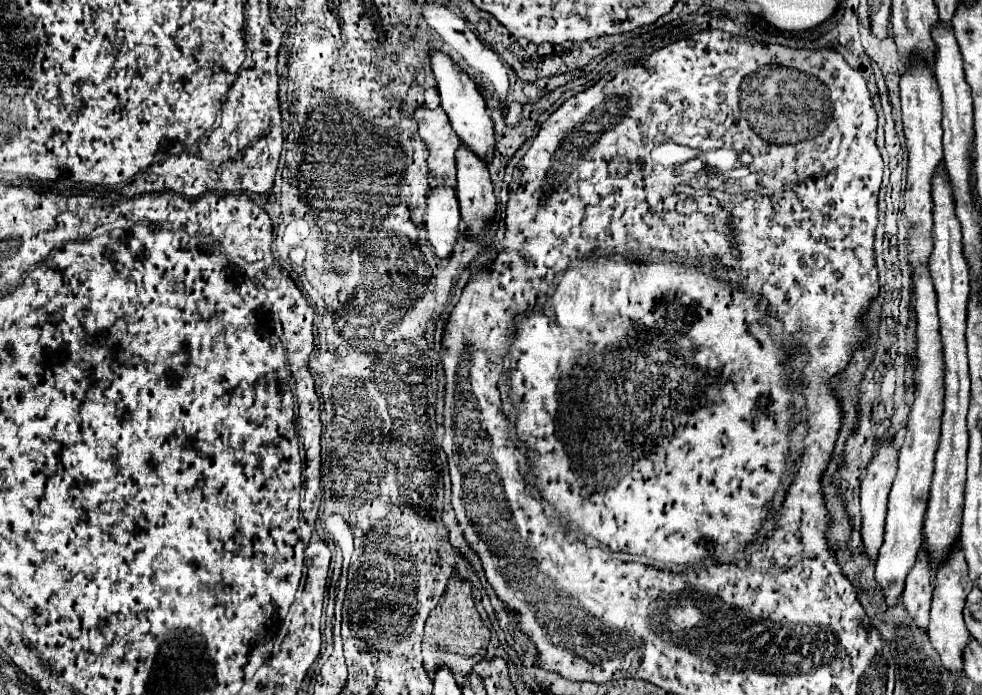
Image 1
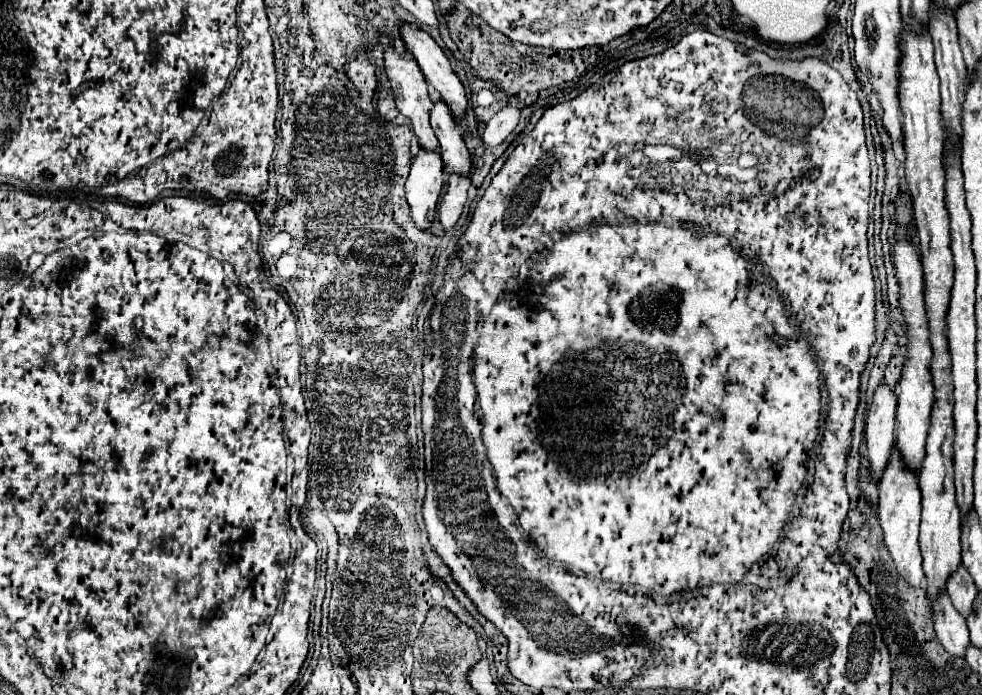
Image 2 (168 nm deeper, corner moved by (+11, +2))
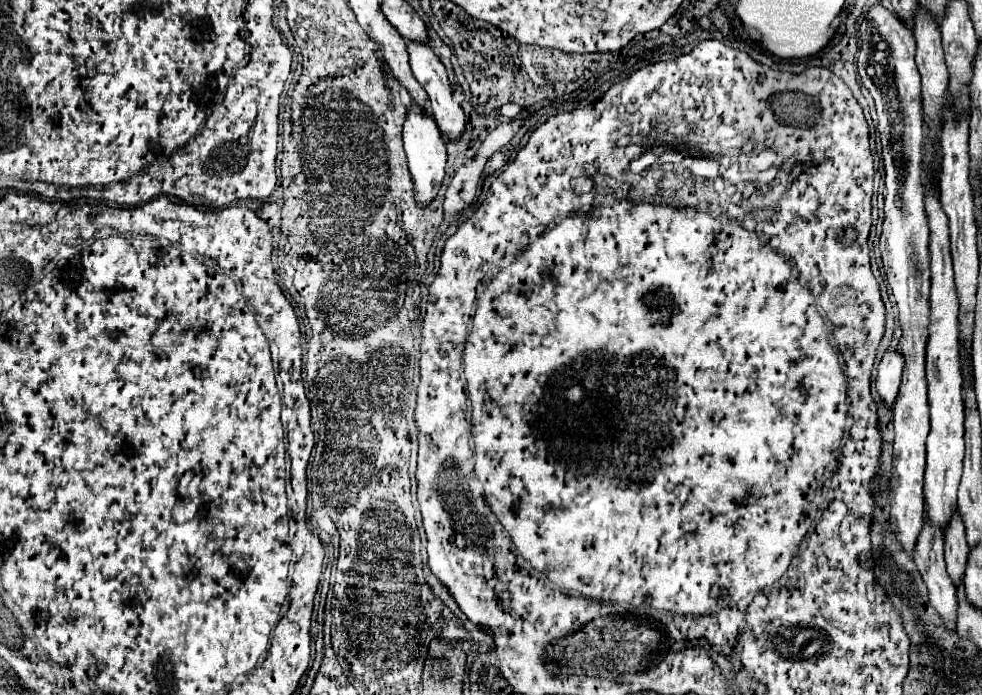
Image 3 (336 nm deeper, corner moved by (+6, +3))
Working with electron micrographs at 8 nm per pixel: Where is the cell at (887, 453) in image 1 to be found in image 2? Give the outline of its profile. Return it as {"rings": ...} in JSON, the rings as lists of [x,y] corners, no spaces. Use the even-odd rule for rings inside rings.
{"rings":[[[887,384],[877,386],[873,394],[873,404],[869,408],[867,416],[867,428],[865,428],[865,444],[867,444],[867,456],[869,456],[869,472],[879,478],[887,466],[887,460],[891,456],[891,448],[895,442],[895,408],[897,408],[897,396],[895,390]]]}

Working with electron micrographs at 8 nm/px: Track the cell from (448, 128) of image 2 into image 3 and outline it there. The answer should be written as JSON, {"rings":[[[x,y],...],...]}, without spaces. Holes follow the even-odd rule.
{"rings":[[[410,43],[410,65],[414,77],[430,97],[432,117],[448,141],[460,141],[464,133],[464,111],[452,99],[452,85],[446,69],[428,45]]]}

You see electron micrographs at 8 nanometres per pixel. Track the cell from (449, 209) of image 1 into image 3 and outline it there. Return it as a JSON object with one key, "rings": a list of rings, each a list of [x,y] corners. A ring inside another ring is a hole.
{"rings":[[[412,103],[412,109],[408,111],[408,117],[404,121],[402,137],[404,137],[404,151],[406,151],[406,157],[408,157],[410,175],[414,179],[414,199],[420,205],[426,207],[436,197],[436,193],[440,191],[442,181],[444,181],[446,145],[444,145],[442,135],[440,135],[438,127],[436,127],[436,121],[426,111],[418,109],[414,103]]]}

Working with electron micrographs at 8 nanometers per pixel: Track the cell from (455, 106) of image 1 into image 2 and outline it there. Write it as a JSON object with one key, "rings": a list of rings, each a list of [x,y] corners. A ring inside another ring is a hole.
{"rings":[[[401,24],[401,38],[407,50],[415,56],[421,72],[425,74],[429,86],[441,96],[441,100],[451,108],[457,120],[463,118],[467,108],[465,88],[459,82],[457,74],[451,70],[451,64],[445,52],[435,44],[435,40],[419,26]]]}

